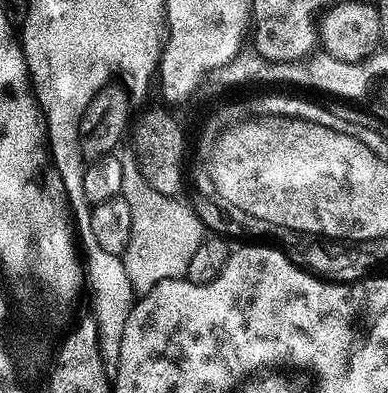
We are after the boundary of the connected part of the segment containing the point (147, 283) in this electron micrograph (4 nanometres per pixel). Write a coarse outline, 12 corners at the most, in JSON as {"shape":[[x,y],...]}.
{"shape":[[139,165],[122,168],[130,244],[122,274],[137,295],[183,278],[206,231]]}

